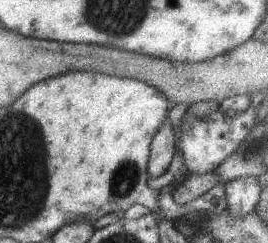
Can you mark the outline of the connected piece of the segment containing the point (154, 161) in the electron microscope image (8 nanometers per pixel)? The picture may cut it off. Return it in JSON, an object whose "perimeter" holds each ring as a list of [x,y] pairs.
{"perimeter":[[[168,117],[156,130],[149,145],[147,159],[147,177],[160,177],[168,169],[168,164],[174,153],[174,133]]]}

